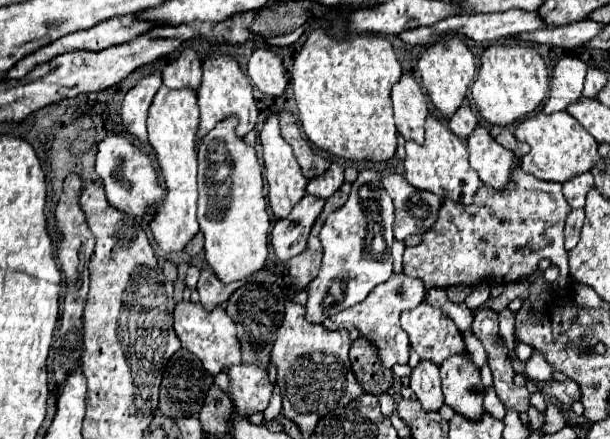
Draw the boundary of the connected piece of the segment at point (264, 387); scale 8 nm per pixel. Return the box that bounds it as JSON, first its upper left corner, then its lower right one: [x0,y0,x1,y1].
[228,363,274,415]

